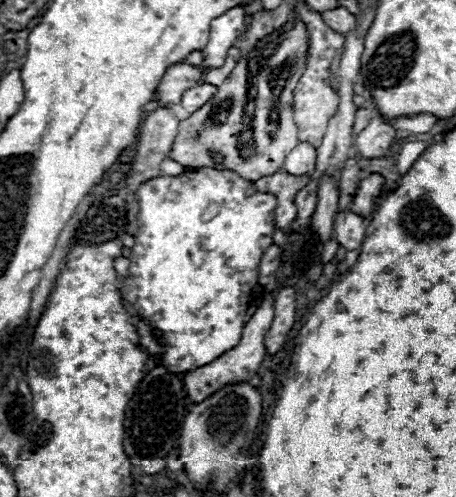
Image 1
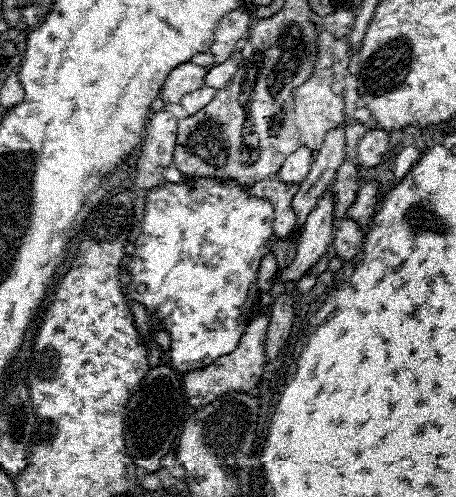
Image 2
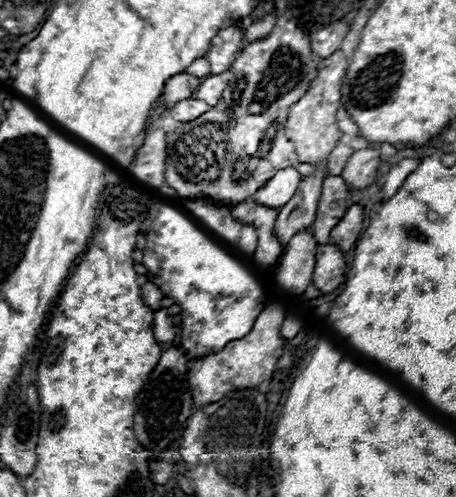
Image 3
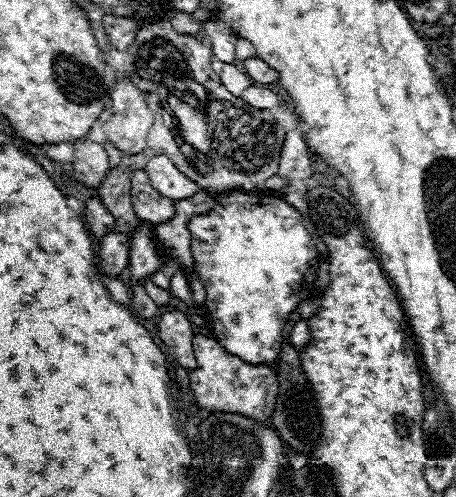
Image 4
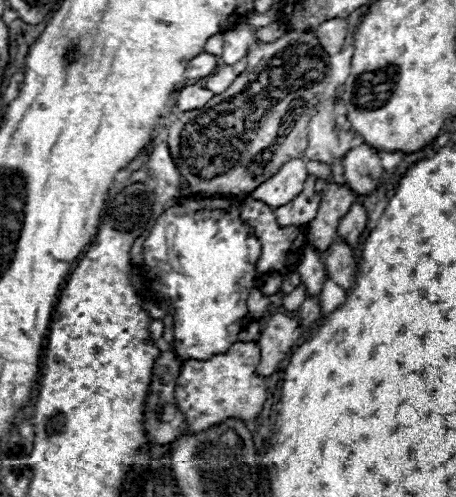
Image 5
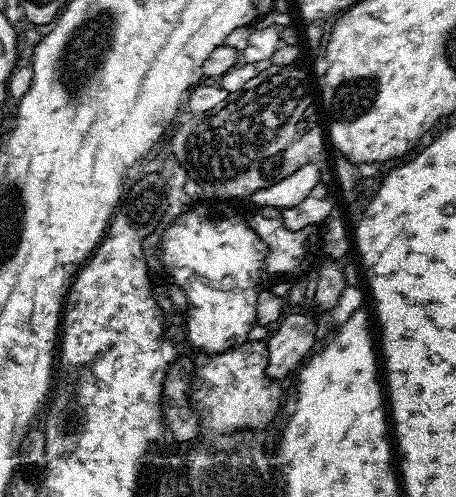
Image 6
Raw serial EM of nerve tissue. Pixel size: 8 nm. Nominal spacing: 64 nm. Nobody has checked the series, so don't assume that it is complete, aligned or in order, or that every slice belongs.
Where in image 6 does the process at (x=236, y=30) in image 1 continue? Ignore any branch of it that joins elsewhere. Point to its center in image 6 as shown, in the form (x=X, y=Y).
(x=266, y=42)

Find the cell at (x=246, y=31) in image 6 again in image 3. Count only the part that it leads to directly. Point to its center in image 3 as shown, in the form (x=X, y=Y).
(x=201, y=67)

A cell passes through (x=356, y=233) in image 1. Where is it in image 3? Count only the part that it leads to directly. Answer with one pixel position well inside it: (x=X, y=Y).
(x=328, y=272)

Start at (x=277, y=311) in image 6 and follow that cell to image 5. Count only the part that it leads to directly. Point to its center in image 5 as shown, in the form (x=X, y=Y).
(x=258, y=304)

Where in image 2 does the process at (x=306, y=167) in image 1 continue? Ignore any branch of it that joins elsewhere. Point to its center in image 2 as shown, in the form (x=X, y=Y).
(x=297, y=165)

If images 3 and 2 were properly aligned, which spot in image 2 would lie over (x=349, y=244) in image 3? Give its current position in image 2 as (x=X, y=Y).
(x=362, y=227)

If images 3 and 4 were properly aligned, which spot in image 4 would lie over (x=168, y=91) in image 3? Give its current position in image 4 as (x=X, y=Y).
(x=280, y=81)

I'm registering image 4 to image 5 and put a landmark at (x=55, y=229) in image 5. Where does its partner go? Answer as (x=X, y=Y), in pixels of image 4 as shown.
(x=400, y=229)

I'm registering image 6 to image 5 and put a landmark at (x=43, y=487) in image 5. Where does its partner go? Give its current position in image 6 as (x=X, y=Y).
(x=53, y=486)

